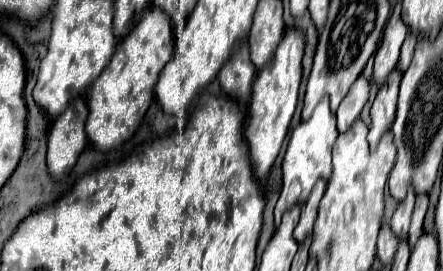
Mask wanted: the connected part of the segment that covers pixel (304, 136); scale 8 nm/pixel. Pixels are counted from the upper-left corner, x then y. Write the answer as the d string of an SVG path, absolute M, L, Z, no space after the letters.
M321 100L317 104L317 108L313 110L313 116L307 122L301 122L291 132L287 152L285 152L285 158L283 158L283 190L281 190L281 196L279 196L277 206L275 206L275 226L279 226L281 216L287 210L287 194L289 194L289 188L295 182L301 186L301 196L299 196L297 202L303 204L307 200L313 184L319 178L329 178L331 176L331 148L333 148L337 136L339 136L339 132L335 128L335 114L329 110L329 100Z

